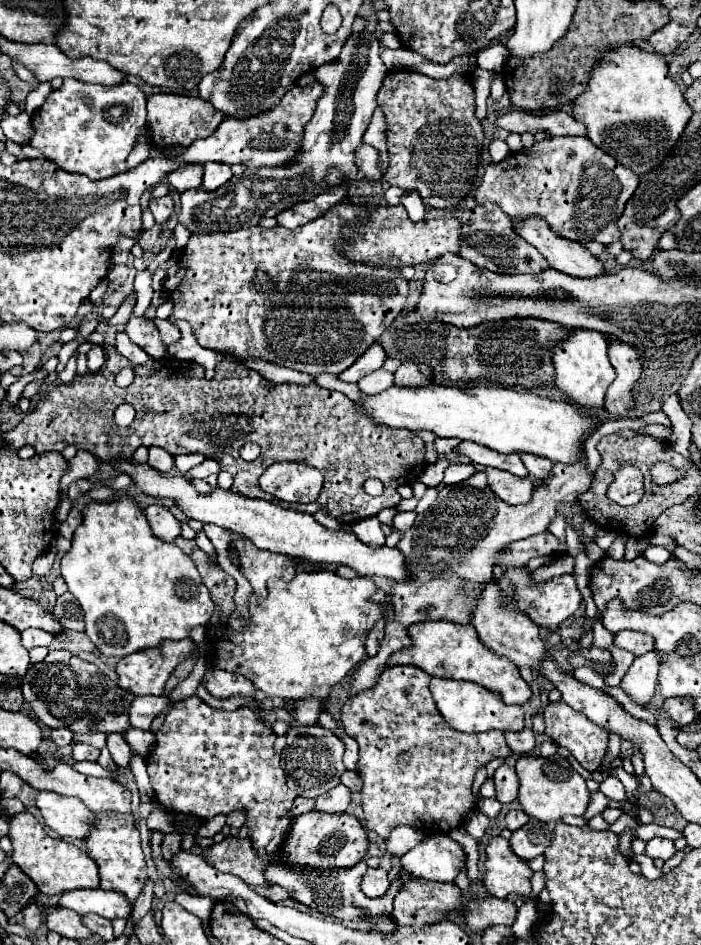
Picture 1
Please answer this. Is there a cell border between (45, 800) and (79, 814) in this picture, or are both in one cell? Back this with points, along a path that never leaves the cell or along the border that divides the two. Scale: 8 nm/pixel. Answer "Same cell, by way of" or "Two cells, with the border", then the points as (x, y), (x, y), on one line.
Same cell, by way of (65, 806)

